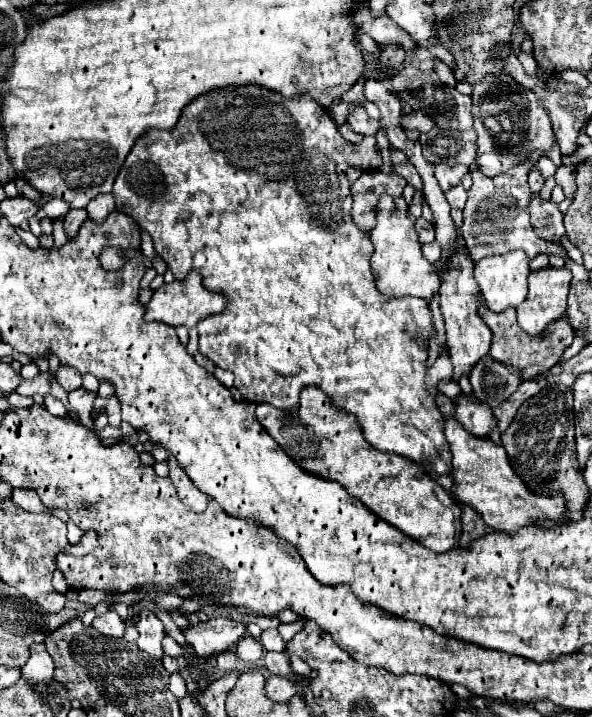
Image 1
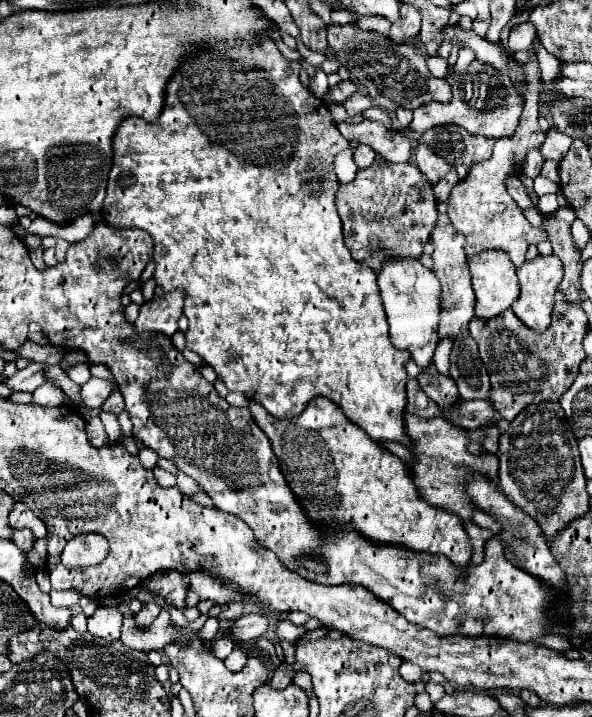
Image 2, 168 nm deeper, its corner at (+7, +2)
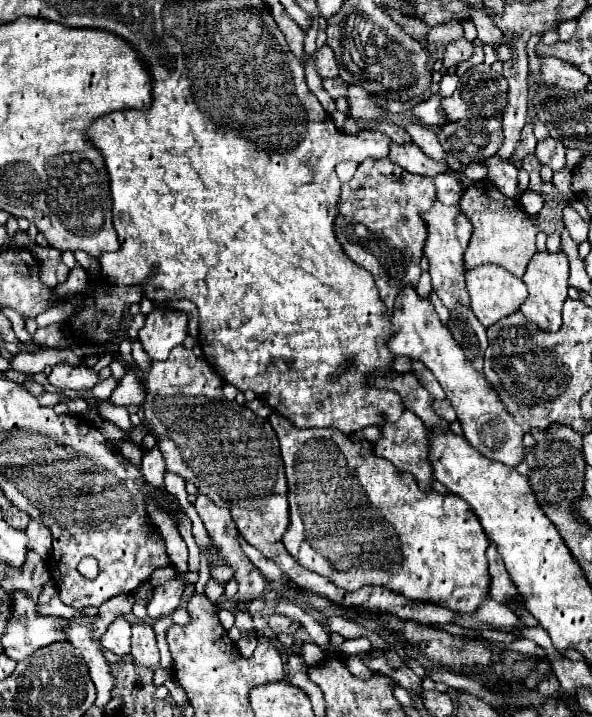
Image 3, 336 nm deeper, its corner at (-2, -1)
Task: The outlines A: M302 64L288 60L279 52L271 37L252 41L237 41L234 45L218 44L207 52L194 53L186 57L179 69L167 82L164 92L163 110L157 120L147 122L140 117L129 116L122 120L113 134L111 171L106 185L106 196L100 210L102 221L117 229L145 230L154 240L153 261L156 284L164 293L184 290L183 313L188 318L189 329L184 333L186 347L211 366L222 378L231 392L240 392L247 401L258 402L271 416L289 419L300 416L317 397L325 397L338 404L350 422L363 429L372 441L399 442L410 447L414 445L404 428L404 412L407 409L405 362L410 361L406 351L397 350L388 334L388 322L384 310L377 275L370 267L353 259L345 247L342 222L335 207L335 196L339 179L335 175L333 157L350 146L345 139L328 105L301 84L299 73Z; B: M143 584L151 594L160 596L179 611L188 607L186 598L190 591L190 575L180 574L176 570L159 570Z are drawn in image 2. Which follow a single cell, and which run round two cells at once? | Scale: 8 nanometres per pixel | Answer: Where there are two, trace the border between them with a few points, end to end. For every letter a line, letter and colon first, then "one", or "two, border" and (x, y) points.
A: one
B: one

